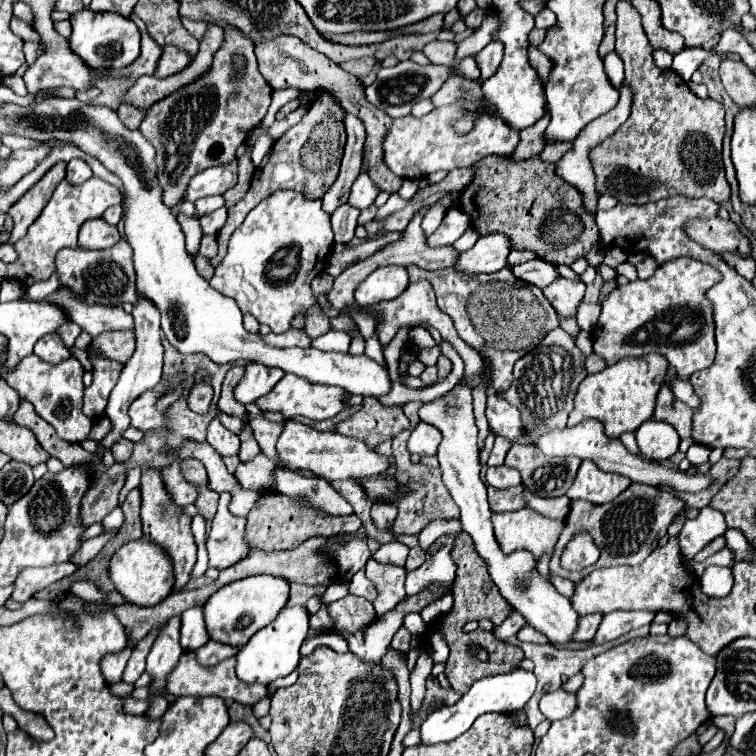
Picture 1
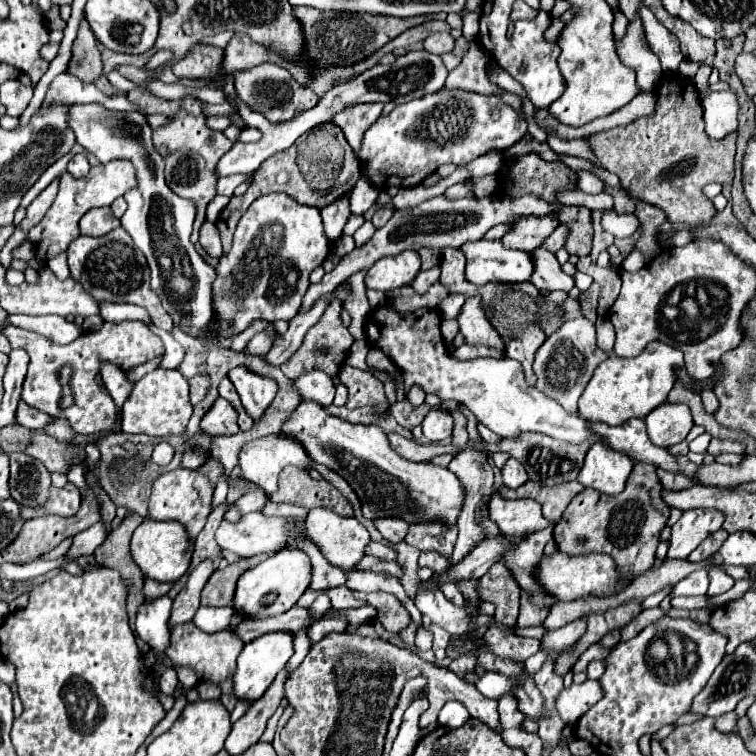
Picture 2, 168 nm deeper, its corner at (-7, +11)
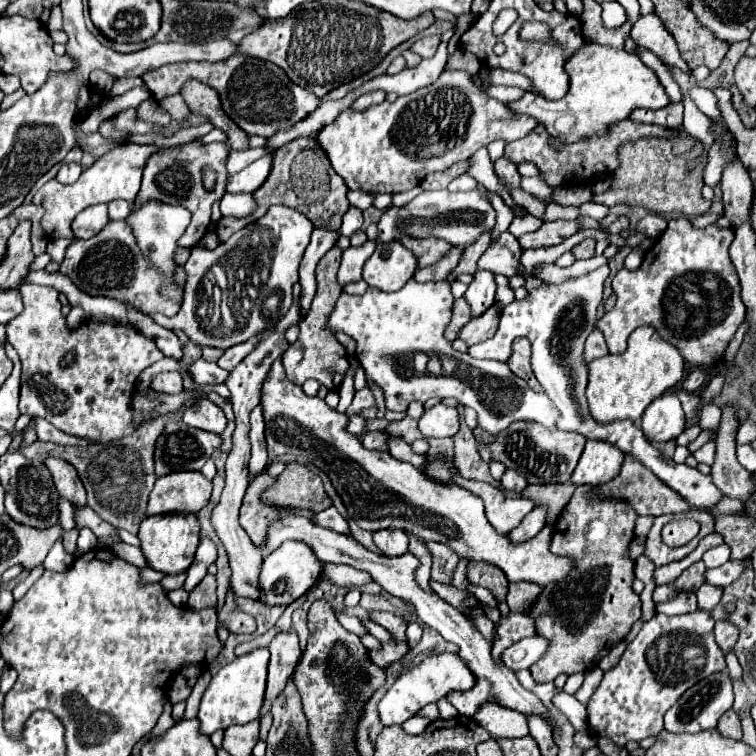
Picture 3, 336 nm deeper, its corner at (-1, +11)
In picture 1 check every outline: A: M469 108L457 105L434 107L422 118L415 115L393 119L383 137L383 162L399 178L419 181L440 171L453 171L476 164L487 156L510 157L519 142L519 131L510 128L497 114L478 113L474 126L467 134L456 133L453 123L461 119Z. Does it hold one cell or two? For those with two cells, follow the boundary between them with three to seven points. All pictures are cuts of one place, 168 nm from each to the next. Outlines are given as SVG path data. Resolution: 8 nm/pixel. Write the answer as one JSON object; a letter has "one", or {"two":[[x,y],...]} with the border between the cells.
{"A":"one"}

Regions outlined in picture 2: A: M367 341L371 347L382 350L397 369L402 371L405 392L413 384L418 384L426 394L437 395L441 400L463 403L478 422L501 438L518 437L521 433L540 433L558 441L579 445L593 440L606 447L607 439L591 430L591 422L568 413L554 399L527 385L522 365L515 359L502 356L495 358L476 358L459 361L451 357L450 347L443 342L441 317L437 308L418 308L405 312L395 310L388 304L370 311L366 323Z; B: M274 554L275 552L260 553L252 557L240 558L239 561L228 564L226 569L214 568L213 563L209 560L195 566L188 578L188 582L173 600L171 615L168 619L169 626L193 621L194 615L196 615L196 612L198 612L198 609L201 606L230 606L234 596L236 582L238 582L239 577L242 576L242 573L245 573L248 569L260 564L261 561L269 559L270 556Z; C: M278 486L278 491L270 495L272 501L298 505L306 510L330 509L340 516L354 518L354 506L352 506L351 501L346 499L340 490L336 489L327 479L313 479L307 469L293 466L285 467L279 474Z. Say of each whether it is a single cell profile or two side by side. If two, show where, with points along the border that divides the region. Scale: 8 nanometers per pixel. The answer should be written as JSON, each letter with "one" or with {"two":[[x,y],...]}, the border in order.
{"A":"one","B":{"two":[[215,568],[201,589],[201,605]]},"C":"one"}

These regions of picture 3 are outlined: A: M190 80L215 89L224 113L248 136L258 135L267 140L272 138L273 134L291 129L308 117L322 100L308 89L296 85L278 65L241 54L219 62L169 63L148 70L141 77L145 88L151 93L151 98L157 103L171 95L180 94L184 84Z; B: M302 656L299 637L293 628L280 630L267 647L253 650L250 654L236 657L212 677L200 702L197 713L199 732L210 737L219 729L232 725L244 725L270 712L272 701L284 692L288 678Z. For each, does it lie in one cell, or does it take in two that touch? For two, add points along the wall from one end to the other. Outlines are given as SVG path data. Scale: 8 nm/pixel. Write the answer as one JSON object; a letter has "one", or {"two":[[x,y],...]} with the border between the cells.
{"A":"one","B":{"two":[[267,647],[269,658],[266,671],[266,687],[260,707],[262,714]]}}

